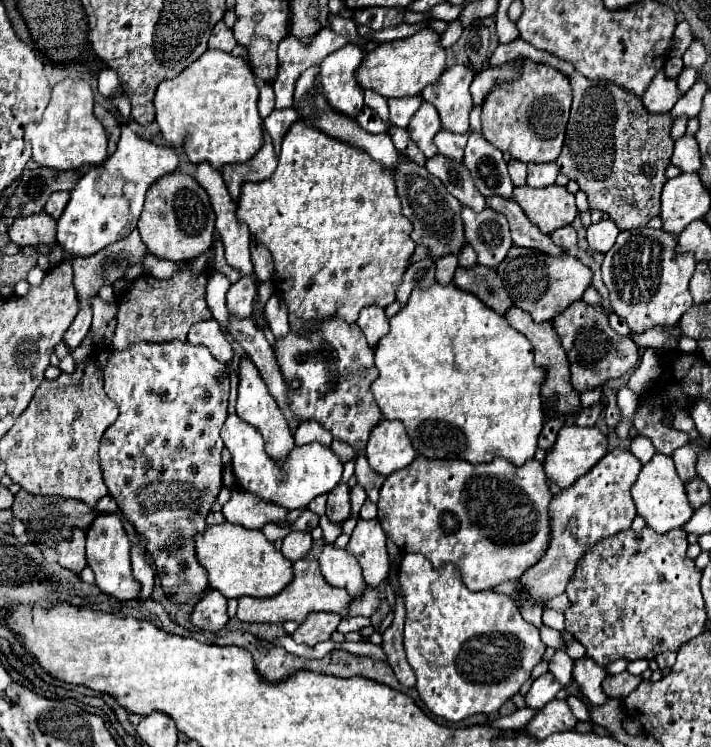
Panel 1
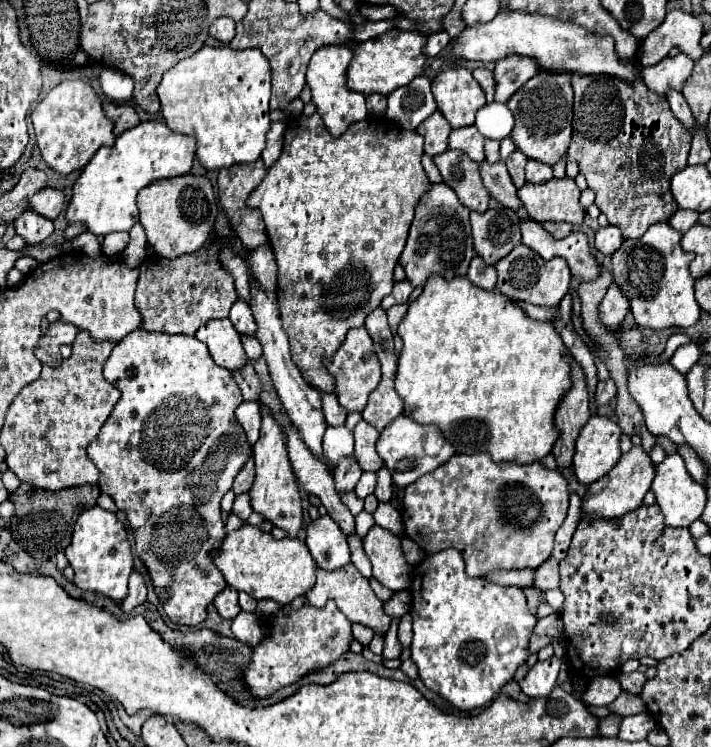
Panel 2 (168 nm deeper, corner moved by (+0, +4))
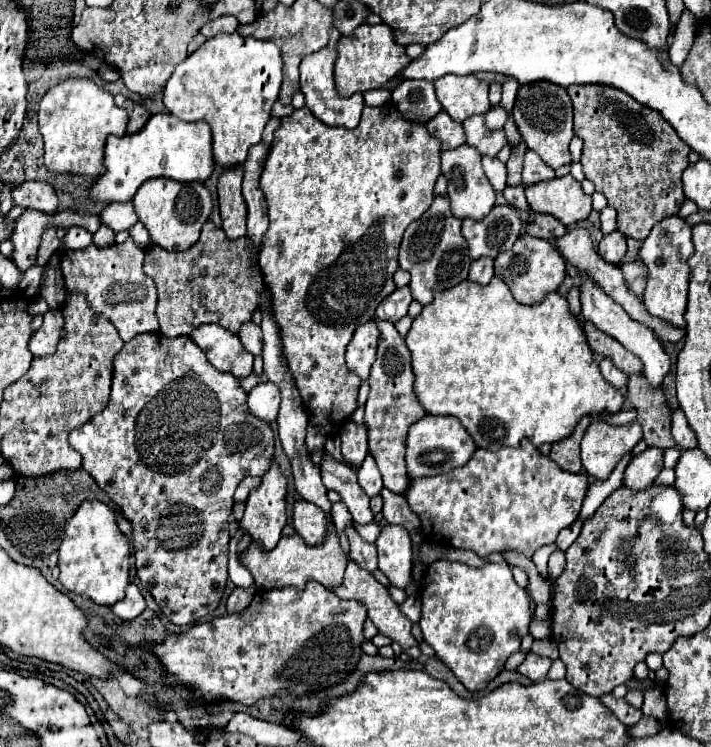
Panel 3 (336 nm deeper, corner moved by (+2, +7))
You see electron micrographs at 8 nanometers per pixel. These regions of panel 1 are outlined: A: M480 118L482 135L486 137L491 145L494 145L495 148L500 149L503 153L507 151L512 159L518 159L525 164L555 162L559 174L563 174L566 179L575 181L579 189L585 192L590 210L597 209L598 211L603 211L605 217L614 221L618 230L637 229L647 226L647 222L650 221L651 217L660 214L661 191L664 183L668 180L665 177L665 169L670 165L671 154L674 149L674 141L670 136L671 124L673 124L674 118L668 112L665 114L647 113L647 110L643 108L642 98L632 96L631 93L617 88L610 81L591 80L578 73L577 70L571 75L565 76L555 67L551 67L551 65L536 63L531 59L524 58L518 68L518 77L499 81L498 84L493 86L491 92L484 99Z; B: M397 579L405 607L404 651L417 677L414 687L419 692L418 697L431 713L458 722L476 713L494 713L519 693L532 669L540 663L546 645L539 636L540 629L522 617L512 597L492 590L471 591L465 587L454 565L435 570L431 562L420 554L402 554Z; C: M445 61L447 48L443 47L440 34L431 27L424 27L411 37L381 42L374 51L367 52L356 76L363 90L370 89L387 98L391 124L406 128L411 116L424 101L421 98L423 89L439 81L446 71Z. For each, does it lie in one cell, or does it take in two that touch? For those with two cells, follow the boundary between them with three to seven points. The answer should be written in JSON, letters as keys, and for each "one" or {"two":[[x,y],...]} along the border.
{"A":{"two":[[568,76],[568,83],[571,88],[571,104],[561,150],[554,161]]},"B":"one","C":{"two":[[420,96],[391,97],[388,100]]}}

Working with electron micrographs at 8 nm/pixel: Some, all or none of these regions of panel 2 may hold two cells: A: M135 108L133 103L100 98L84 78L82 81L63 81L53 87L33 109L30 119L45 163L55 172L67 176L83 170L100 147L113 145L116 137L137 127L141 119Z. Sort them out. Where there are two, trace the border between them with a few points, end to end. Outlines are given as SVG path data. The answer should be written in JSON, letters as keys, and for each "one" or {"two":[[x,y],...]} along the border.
{"A":{"two":[[103,99],[101,106],[113,122],[113,134],[115,137]]}}

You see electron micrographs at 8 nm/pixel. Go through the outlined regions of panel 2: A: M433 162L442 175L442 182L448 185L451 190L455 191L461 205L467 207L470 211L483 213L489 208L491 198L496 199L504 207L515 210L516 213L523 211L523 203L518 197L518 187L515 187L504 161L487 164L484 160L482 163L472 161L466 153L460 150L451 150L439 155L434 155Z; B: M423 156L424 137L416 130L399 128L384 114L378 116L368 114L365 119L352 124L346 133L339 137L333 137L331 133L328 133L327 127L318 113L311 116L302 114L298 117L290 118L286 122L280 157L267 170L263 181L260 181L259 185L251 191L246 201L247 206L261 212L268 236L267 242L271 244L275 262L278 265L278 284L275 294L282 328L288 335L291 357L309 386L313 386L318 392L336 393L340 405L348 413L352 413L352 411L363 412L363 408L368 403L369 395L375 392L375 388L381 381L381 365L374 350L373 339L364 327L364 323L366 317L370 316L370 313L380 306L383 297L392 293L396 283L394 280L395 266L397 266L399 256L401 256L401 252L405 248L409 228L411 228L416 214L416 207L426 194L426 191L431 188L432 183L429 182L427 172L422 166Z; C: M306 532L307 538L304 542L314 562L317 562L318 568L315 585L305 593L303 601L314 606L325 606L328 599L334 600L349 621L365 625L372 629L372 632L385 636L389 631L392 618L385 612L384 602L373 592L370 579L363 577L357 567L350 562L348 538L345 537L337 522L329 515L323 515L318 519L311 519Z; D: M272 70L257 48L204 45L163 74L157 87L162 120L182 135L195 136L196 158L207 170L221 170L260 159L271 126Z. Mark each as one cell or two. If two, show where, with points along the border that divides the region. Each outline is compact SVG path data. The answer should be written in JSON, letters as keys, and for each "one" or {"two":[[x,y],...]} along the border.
{"A":{"two":[[480,164],[479,173],[482,183],[491,197]]},"B":{"two":[[363,326],[351,328],[325,364],[335,381],[336,392]]},"C":{"two":[[350,562],[340,568],[330,570],[318,568]]},"D":"one"}

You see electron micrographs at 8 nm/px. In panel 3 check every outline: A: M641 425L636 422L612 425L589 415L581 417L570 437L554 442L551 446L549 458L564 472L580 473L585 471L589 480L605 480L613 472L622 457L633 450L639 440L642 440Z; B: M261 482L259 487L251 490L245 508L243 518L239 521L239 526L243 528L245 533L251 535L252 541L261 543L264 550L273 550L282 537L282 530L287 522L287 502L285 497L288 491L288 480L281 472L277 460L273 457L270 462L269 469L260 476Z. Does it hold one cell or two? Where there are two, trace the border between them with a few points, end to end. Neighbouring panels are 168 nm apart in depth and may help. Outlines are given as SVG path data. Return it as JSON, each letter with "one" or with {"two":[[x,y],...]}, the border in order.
{"A":{"two":[[593,418],[586,427],[579,442],[579,457],[582,470]]},"B":"one"}

